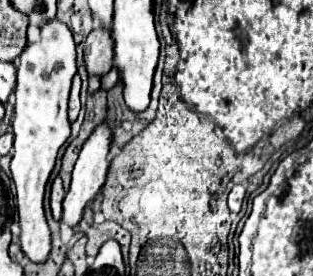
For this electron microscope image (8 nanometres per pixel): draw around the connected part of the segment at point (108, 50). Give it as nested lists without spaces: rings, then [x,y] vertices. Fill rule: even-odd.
[[[96,27],[84,41],[84,59],[90,75],[106,75],[112,69],[114,41],[110,27]]]

